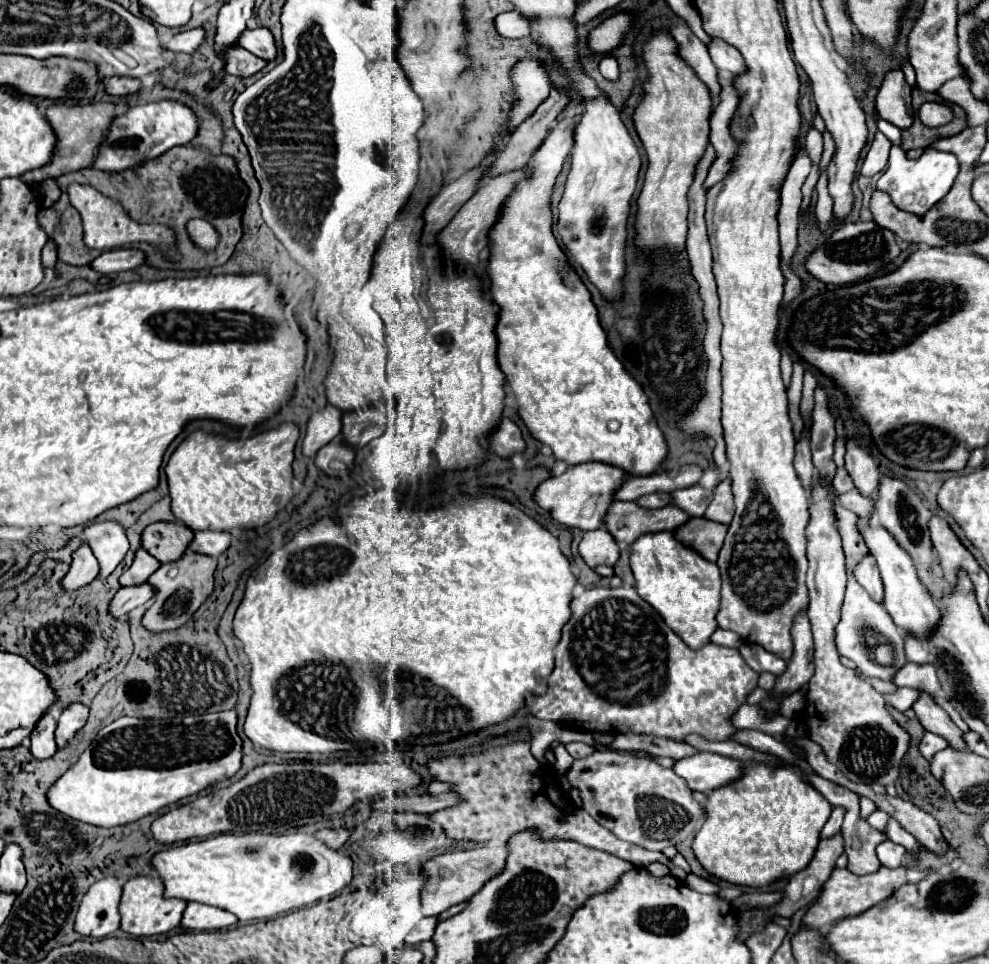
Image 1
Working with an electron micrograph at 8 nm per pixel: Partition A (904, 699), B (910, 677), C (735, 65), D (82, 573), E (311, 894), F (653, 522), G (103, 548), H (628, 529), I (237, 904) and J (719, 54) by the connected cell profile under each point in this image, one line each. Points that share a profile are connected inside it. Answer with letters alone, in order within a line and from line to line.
A
B
C J
D
E I
F H
G

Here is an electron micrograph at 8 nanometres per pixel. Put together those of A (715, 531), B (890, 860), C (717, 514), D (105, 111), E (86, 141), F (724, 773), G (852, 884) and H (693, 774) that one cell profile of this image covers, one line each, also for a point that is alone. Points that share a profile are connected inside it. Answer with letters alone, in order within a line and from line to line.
A
B
C
D E
F H
G

